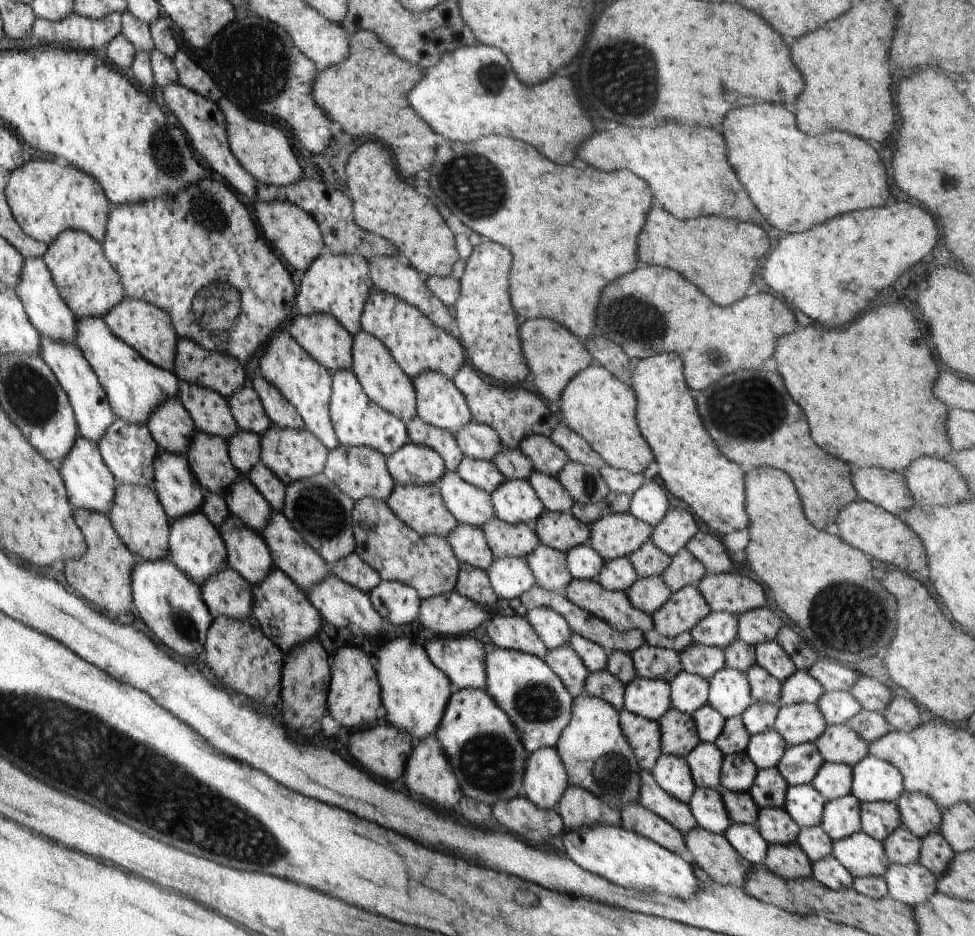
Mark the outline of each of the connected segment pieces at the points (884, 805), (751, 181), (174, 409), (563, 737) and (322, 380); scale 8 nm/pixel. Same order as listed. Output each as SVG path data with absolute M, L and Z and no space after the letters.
M892 801L861 802L861 830L880 842L901 825L897 803Z
M758 104L732 110L722 122L722 136L728 146L728 162L738 174L760 214L782 232L806 232L844 212L884 206L888 198L886 170L876 150L862 138L844 132L826 132L824 136L806 136L796 128L794 114L776 104Z
M178 396L162 401L145 425L160 450L174 454L185 454L196 432L194 421Z
M586 693L573 698L570 720L558 738L555 747L565 765L570 784L589 790L604 802L615 806L620 812L625 806L639 802L640 771L642 768L639 766L634 751L620 726L619 711L609 702Z
M288 331L280 332L268 343L264 356L259 361L260 374L272 386L275 386L282 396L294 405L304 421L305 428L310 431L328 449L335 449L339 445L329 411L331 401L332 373L317 360L314 360L295 340Z

